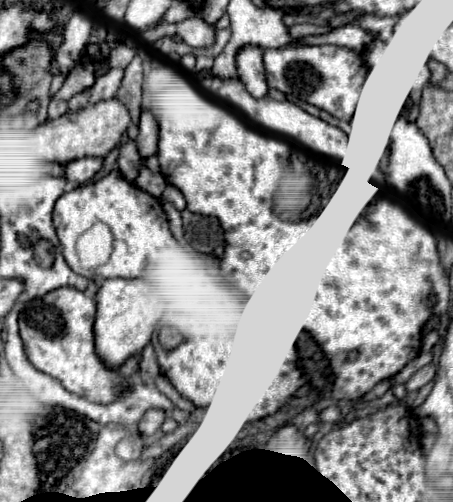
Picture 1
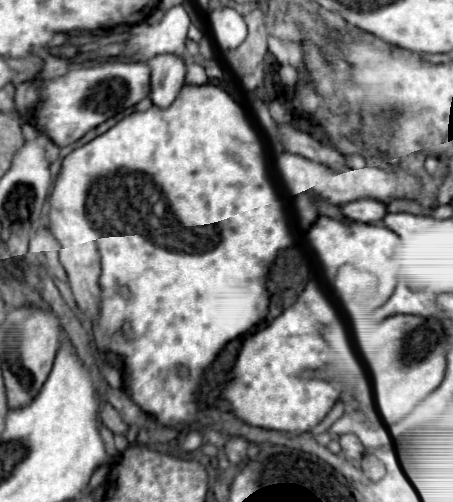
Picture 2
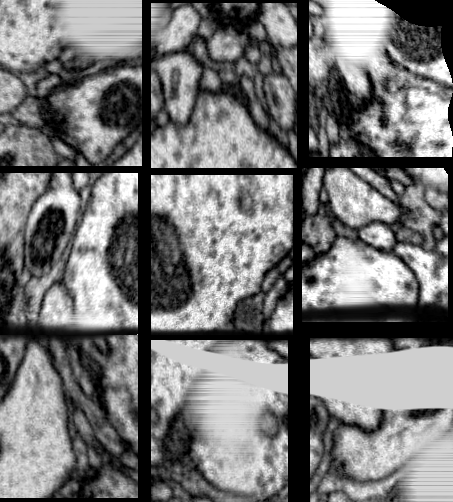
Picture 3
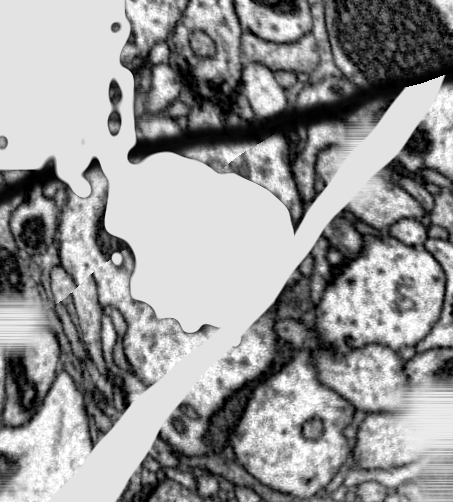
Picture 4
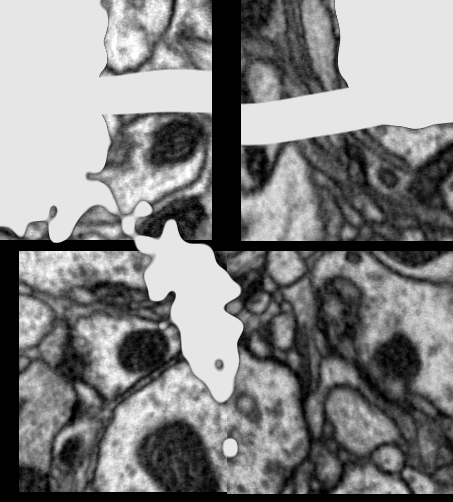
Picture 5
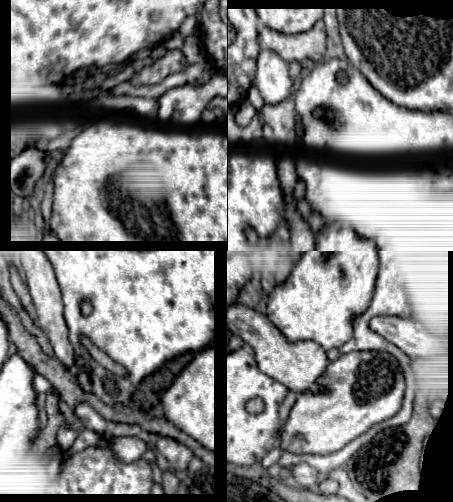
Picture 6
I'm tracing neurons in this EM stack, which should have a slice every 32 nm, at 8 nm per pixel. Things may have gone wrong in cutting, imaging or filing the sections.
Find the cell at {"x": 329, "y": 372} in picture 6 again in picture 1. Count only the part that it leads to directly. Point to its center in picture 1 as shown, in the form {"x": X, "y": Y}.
{"x": 58, "y": 329}

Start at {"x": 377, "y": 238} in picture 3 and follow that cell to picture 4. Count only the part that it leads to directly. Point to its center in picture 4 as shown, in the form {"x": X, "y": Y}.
{"x": 411, "y": 232}

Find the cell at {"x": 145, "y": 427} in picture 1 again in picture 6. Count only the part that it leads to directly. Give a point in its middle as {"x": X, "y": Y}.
{"x": 305, "y": 474}

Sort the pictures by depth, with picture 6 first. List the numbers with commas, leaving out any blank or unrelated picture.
6, 5, 4, 3, 2, 1

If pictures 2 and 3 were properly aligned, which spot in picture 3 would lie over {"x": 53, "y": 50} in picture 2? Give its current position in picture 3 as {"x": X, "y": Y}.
{"x": 66, "y": 65}

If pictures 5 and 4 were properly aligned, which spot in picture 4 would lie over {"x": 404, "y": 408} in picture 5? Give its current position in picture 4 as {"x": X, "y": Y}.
{"x": 421, "y": 184}

